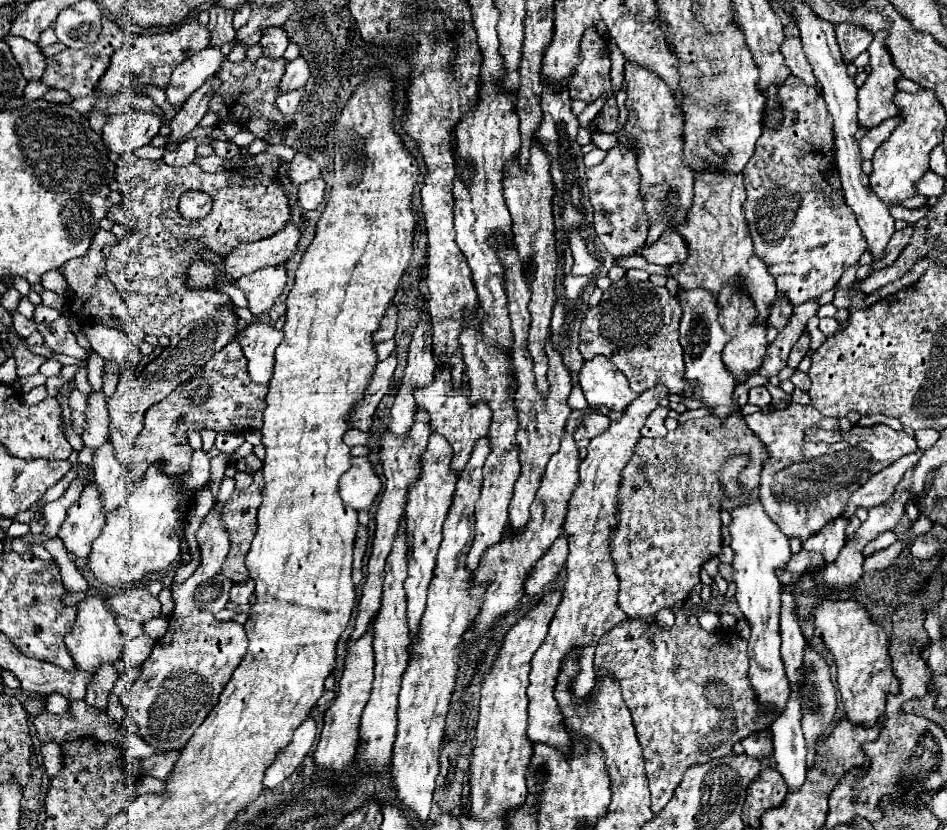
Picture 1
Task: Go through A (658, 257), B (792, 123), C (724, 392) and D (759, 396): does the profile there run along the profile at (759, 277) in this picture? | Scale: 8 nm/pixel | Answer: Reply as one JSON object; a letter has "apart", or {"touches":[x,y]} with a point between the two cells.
{"A":{"touches":[687,248]},"B":{"touches":[752,239]},"C":{"touches":[701,287]},"D":"apart"}

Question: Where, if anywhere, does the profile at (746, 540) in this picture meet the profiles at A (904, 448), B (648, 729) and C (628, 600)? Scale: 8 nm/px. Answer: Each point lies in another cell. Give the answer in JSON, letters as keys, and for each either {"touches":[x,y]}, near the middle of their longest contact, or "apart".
{"A":{"touches":[770,516]},"B":{"touches":[753,686]},"C":{"touches":[739,476]}}

